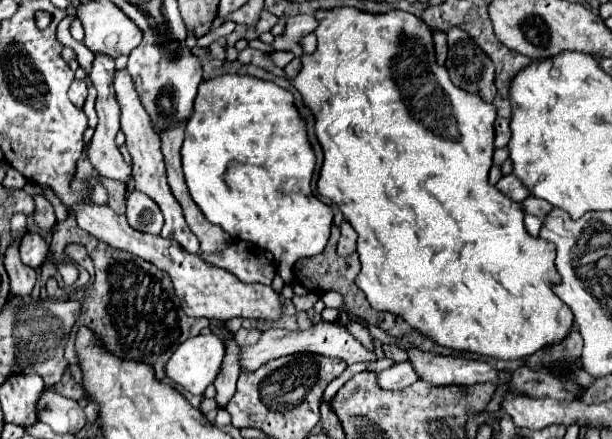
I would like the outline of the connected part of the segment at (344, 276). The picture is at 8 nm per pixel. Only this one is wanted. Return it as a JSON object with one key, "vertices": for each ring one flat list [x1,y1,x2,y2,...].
{"vertices":[[333,228,331,238,329,238,329,244,325,246,325,250,323,250,321,254,311,256,311,258,301,258,301,260,295,264,295,278,297,278,297,282,299,282,301,286,305,286,309,292,315,292,315,294,323,294,323,292,329,292,329,290,339,292,339,294,345,298,345,304,347,304,347,308,349,308,353,314,357,314,357,316,361,316,363,320,367,320,369,324,373,324,373,326,377,326,377,328,389,332,389,330,393,328,393,324,395,324,395,316,389,314,389,312,377,312,377,310,373,310,373,308,369,306,365,294,355,286,355,276,359,274,359,268,361,268,359,256,353,252,353,254,341,258,341,256,337,254,337,238,339,238,339,228]]}

